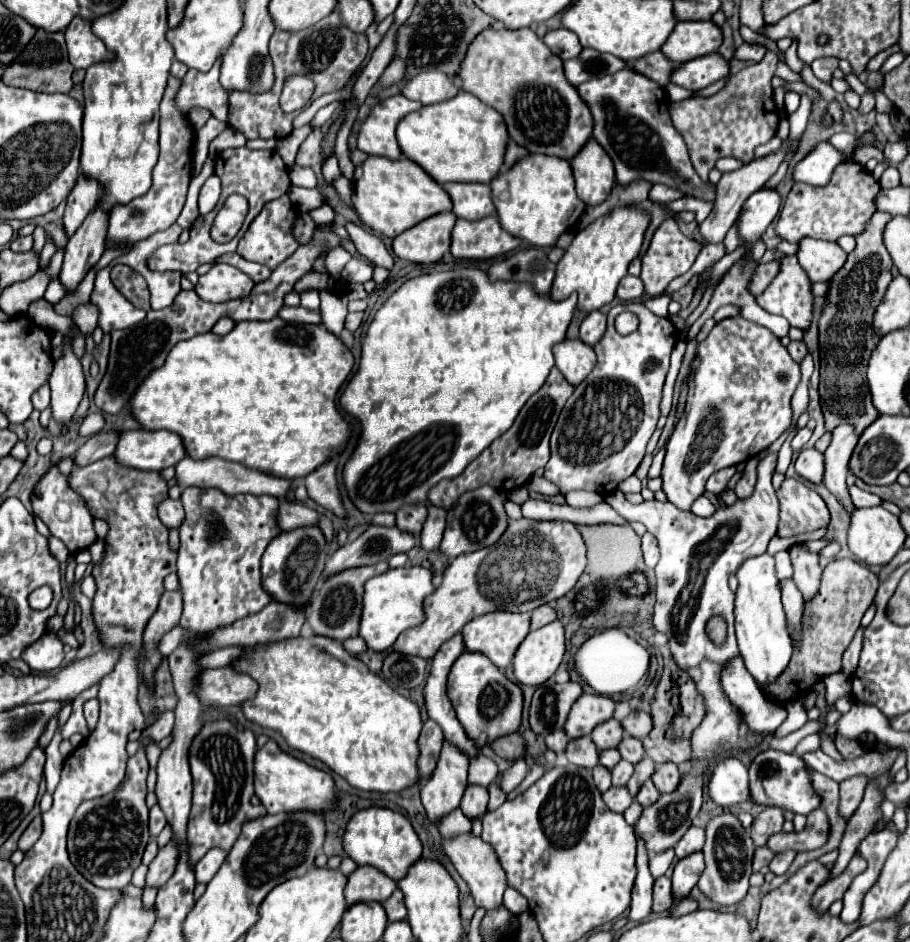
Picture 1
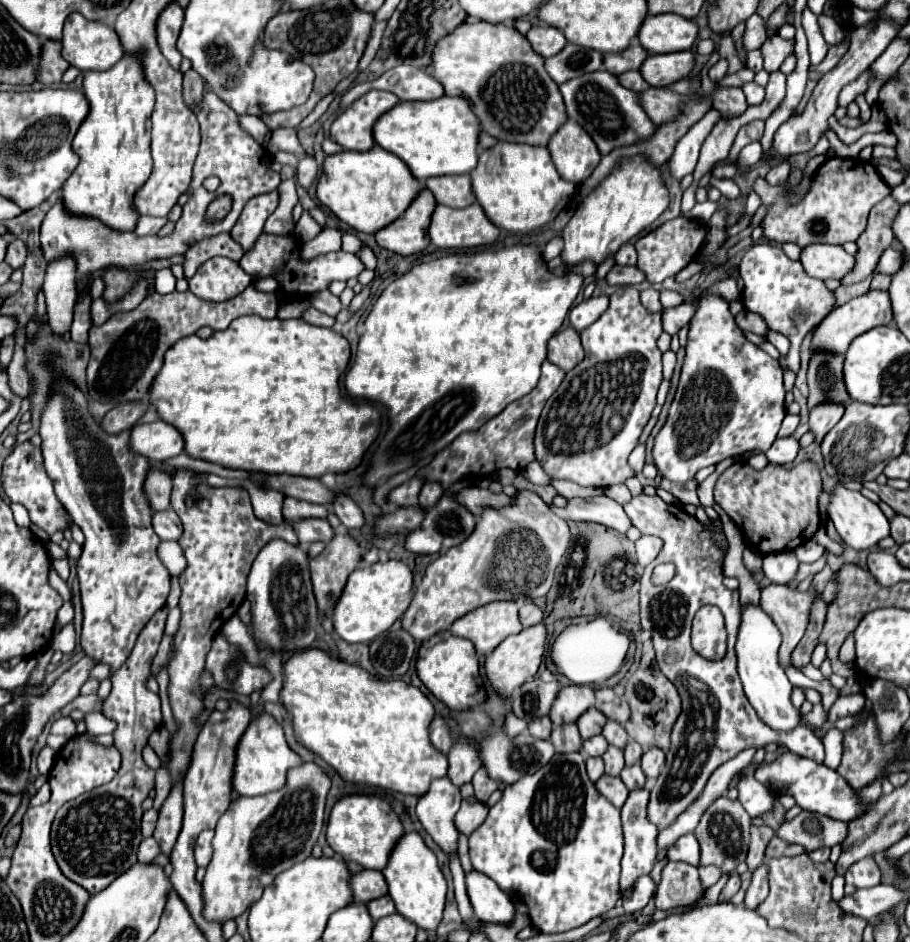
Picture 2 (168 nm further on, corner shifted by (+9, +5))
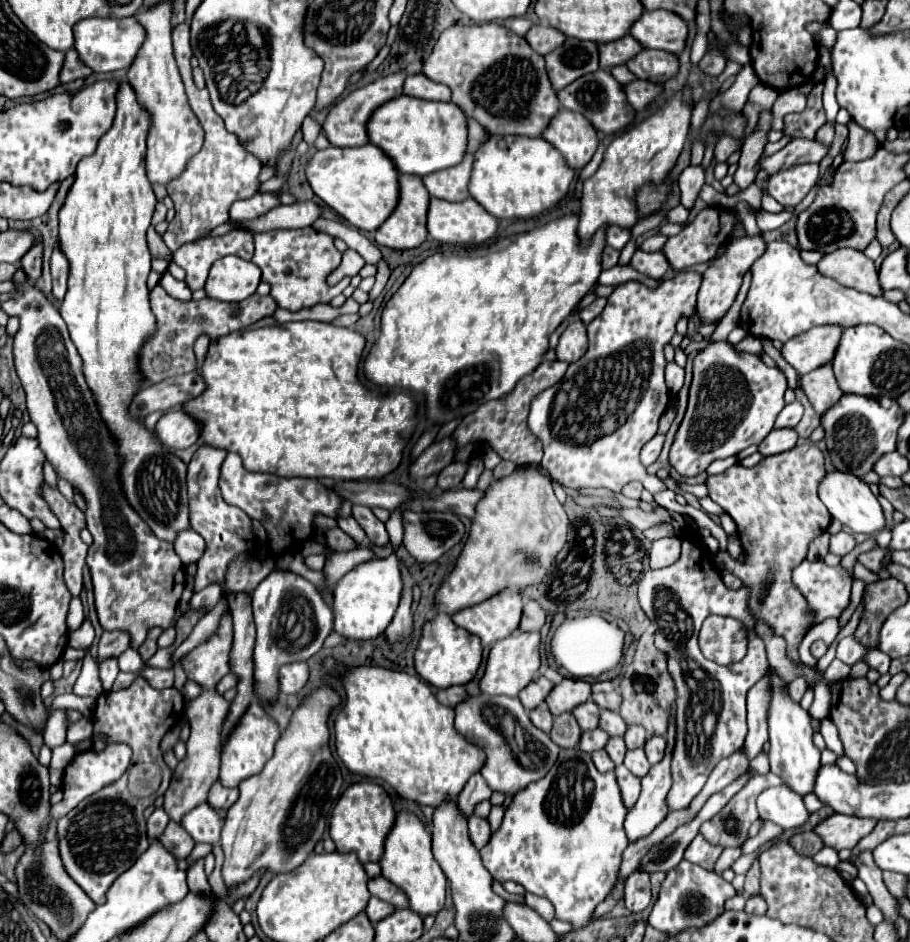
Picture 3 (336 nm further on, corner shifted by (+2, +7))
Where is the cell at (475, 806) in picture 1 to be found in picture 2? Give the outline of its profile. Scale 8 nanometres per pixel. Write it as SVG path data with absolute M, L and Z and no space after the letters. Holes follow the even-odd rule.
M476 797L462 799L462 807L454 817L456 829L464 835L470 835L476 827L480 827L484 823L486 811L488 811L488 807L484 803L480 803Z

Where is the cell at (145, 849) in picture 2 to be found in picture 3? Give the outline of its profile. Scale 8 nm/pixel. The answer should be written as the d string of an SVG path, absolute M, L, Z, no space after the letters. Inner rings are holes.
M171 821L165 829L165 833L159 837L159 841L169 849L177 859L187 859L189 853L195 847L195 841L189 837L189 833L175 821Z

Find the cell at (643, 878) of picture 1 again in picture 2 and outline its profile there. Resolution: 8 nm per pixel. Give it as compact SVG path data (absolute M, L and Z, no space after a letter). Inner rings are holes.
M648 789L630 791L622 807L622 827L624 827L624 857L620 879L622 891L628 891L640 875L650 873L656 863L658 829L646 821L646 803Z

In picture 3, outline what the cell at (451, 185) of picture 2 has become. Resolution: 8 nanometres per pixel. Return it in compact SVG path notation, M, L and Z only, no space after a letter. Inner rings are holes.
M467 151L459 165L425 175L423 183L429 191L429 195L445 199L445 201L463 201L463 199L467 199L469 197L467 183L469 183L471 165L473 165L473 153Z

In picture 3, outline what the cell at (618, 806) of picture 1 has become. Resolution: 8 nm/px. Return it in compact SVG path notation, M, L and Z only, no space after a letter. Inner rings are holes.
M619 765L615 769L615 773L617 773L617 783L619 783L619 789L621 789L623 803L625 803L627 809L631 809L637 803L637 797L639 797L639 791L641 791L641 783L625 765Z

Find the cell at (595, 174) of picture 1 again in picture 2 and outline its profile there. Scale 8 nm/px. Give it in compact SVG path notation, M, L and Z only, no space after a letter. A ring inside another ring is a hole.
M572 119L558 129L558 133L550 139L548 149L560 177L574 185L582 185L600 163L596 143Z

